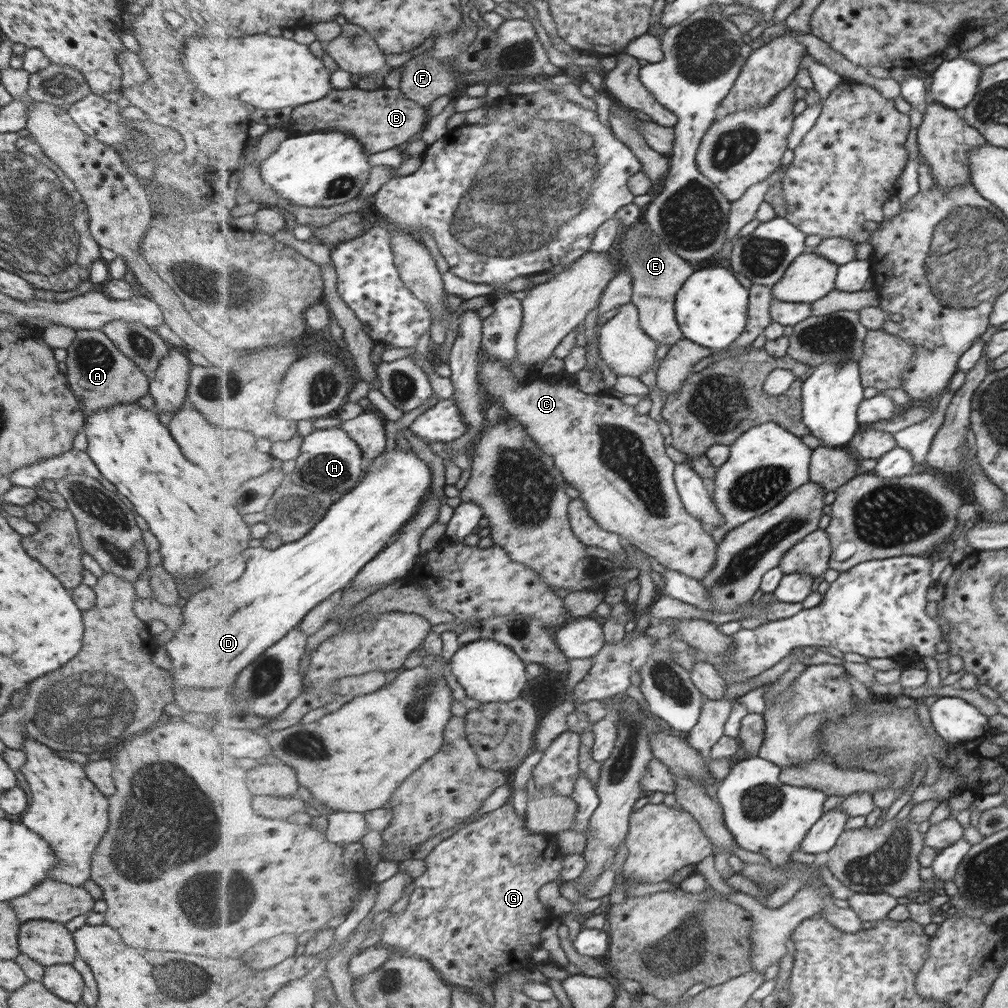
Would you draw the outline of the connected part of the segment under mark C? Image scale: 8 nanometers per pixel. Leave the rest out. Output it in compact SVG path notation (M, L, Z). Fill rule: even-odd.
M484 351L481 352L479 356L479 381L481 381L483 388L493 397L497 398L498 401L503 403L503 411L515 415L522 422L522 427L527 430L527 433L531 435L531 438L535 440L535 443L537 443L541 449L547 454L555 457L555 466L564 474L564 477L567 479L570 486L578 489L580 492L579 498L585 501L589 515L599 523L599 526L602 526L607 532L620 534L628 543L637 546L647 555L655 558L667 569L682 572L691 578L699 580L710 574L714 569L714 564L718 562L719 545L717 545L715 538L713 538L709 532L705 532L703 523L691 515L683 505L683 500L681 499L676 480L674 479L674 472L678 463L676 463L673 458L670 458L667 455L667 452L665 452L665 436L660 430L659 422L655 422L653 418L649 418L647 415L641 416L641 414L637 414L633 406L627 406L623 400L611 397L607 393L601 394L600 396L593 396L593 394L588 394L585 391L581 392L581 390L579 390L577 386L573 386L569 380L565 380L565 382L553 382L553 380L551 380L551 382L549 382L549 380L541 380L541 378L539 378L539 380L521 384L521 382L517 380L517 376L515 376L503 362L491 358L489 354Z

